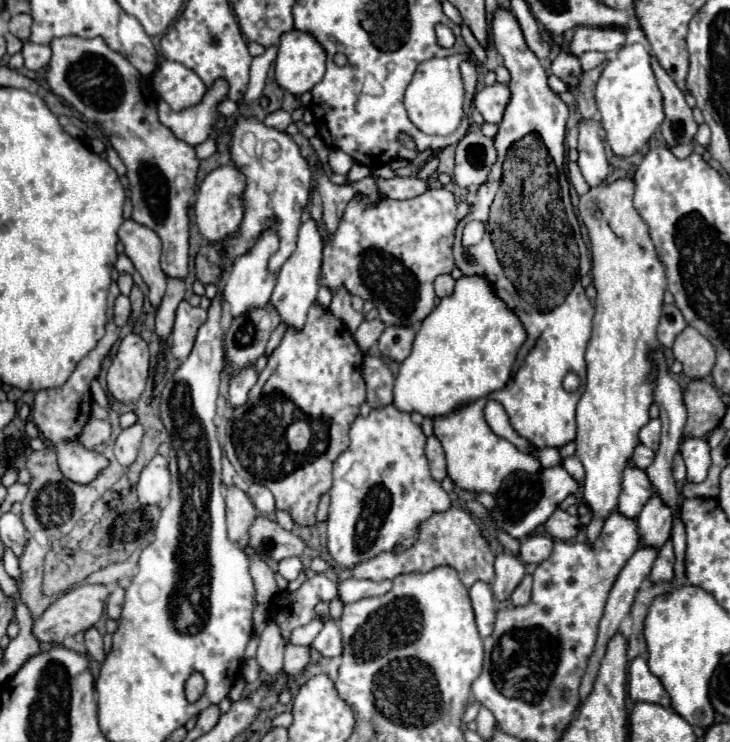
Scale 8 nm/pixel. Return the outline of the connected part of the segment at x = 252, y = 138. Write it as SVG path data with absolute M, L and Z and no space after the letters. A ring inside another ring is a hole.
M240 116L232 128L232 144L230 144L230 158L234 166L244 174L246 178L246 190L242 194L244 203L244 218L240 224L240 232L228 240L228 260L220 256L220 248L212 248L212 244L206 244L198 250L196 254L196 280L214 286L222 286L222 274L228 272L234 264L236 256L246 254L256 238L260 236L262 230L272 228L280 236L280 248L270 256L268 260L268 270L278 274L280 266L288 260L288 256L296 250L296 238L298 238L298 228L300 228L300 216L304 206L308 204L308 196L312 190L312 176L308 170L306 160L300 154L300 148L296 142L286 134L276 128L264 126L256 118L244 118ZM268 140L278 142L280 146L280 156L270 162L264 158L262 150Z

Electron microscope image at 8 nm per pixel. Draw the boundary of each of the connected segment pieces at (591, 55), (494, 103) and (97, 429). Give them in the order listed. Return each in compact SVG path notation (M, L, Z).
M586 52L580 56L580 62L582 62L582 70L592 70L596 68L598 64L602 64L606 60L606 56L602 52Z
M492 84L492 86L484 86L480 92L476 92L474 106L484 116L484 122L498 124L502 120L508 100L510 100L508 86Z
M90 418L90 422L84 426L82 430L82 436L80 436L80 442L86 446L86 448L98 448L100 444L108 442L110 438L110 422L108 420L96 420L96 418Z

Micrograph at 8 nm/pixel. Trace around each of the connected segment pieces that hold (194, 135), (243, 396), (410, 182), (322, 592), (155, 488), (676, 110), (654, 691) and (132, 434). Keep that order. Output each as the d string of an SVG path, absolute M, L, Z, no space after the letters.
M224 78L216 80L200 100L200 104L172 112L164 100L158 100L158 116L164 126L168 126L176 138L190 146L202 144L214 130L220 118L216 106L228 98L228 82Z
M252 366L242 370L238 376L234 376L230 380L230 404L234 408L242 406L248 400L248 392L256 384L256 380L258 380L258 374L256 374L256 370Z
M374 170L370 172L370 176L374 178L378 190L382 196L388 196L388 198L396 198L396 200L408 200L408 198L414 198L418 194L422 194L428 184L420 178L380 178L374 174Z
M312 574L298 590L278 592L268 606L268 612L272 612L272 622L280 626L284 642L288 642L294 628L308 624L316 616L316 604L330 602L336 596L338 584L334 580L326 578L324 574Z
M156 454L150 464L142 470L140 482L136 486L138 502L142 506L160 506L168 498L170 492L170 472L168 458Z
M656 56L650 60L652 70L658 80L658 88L664 96L664 122L662 122L662 136L666 144L672 148L676 144L688 144L694 140L698 124L692 116L692 108L684 100L684 92L676 86L676 82L660 68L660 62Z
M642 656L630 662L628 668L628 694L634 702L654 702L664 708L670 706L670 696L664 690L662 682L648 670L648 664Z
M136 422L134 426L122 430L122 434L116 440L114 446L114 456L122 466L130 466L136 460L136 454L140 450L142 442L142 426Z

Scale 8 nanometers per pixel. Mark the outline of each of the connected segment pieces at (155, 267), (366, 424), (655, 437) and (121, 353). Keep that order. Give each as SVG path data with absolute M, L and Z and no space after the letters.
M124 220L124 224L118 230L118 238L124 244L126 256L132 260L134 268L140 272L142 280L146 282L152 306L158 308L166 292L166 278L168 278L160 268L162 242L158 234L134 220Z
M392 404L386 406L386 408L380 408L380 410L372 410L368 414L368 418L362 418L358 416L356 422L352 424L350 428L350 446L344 454L340 454L334 462L334 482L332 482L332 488L330 488L330 514L328 514L328 554L336 560L336 564L342 568L342 570L348 570L348 568L354 568L356 564L360 562L366 562L382 552L402 552L404 548L410 548L414 542L416 542L416 536L418 536L418 526L428 520L432 514L438 514L438 512L446 512L450 508L450 496L448 492L442 488L440 482L436 482L434 478L430 478L430 466L428 466L428 458L424 454L424 446L426 446L426 436L422 432L422 428L418 424L414 424L410 420L410 414L406 412L398 412Z
M652 418L644 428L640 428L638 438L640 438L640 444L656 450L660 444L660 420Z
M126 334L118 346L118 352L108 368L106 382L110 394L118 402L132 404L144 392L150 376L150 352L148 344L138 334Z

